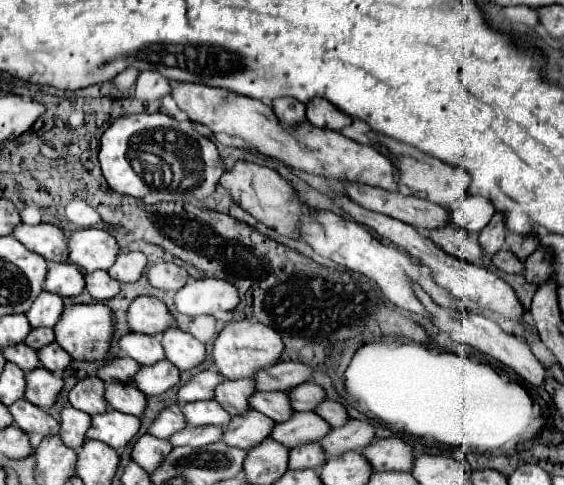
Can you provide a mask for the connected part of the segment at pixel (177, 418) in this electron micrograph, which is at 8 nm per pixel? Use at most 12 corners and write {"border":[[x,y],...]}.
{"border":[[177,404],[163,408],[147,432],[169,438],[185,426]]}

